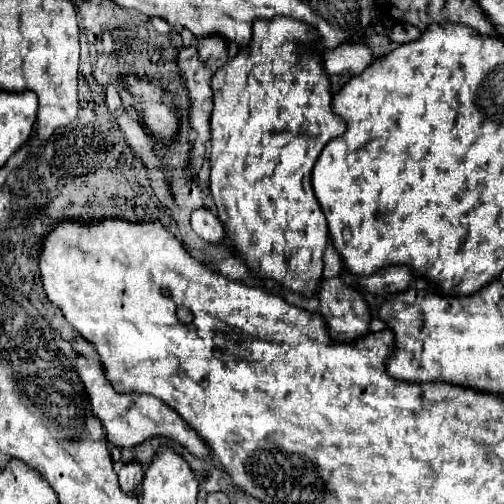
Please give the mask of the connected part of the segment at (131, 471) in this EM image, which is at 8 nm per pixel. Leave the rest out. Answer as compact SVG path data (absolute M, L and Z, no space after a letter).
M132 460L128 464L122 464L122 468L118 472L122 490L126 490L126 492L138 490L138 486L142 482L142 476L144 476L144 468L142 468L142 464L138 460Z

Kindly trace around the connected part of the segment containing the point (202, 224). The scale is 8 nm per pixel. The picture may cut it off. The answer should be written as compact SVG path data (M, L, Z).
M194 210L192 212L192 230L206 242L210 244L222 244L224 240L224 226L218 220L218 216L214 216L210 210Z

